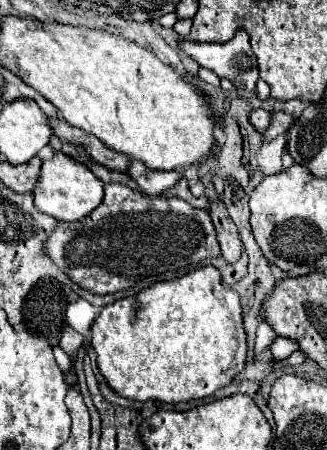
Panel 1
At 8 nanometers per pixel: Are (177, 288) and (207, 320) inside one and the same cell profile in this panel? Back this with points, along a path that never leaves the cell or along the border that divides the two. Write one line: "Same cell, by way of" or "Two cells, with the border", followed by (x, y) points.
Same cell, by way of (193, 304)

